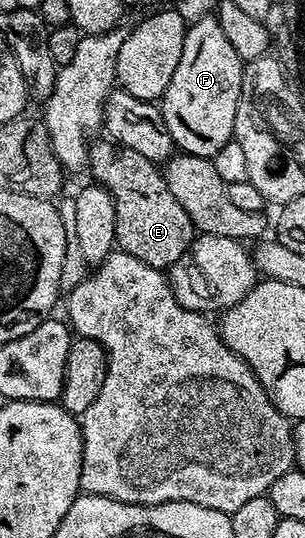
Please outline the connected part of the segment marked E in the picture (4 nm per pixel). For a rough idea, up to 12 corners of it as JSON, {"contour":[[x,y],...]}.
{"contour":[[90,144],[118,250],[160,269],[197,232],[149,157]]}

